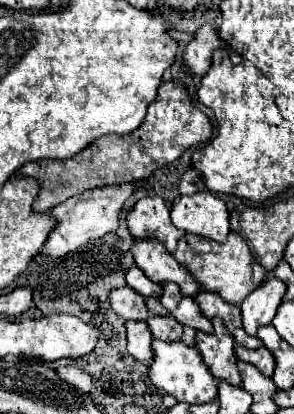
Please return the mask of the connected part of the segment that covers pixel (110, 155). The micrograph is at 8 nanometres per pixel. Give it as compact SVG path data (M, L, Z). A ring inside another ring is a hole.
M164 82L158 88L156 100L148 106L148 114L138 130L126 134L126 136L102 136L98 138L92 148L76 154L70 160L36 160L24 164L18 174L38 180L40 192L34 198L32 210L34 212L48 212L56 204L82 194L90 188L100 188L108 184L126 184L136 182L142 178L148 178L156 168L174 162L182 156L184 150L190 146L196 146L200 142L206 142L212 136L212 124L208 116L194 108L190 102L190 96L184 86L178 82ZM156 128L162 128L158 132Z

